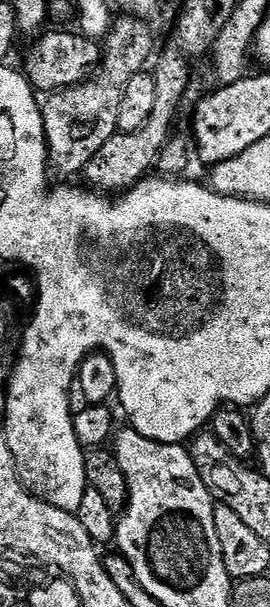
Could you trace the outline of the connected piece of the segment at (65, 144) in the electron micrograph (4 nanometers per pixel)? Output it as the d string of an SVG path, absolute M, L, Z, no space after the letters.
M140 16L120 17L113 21L112 29L106 35L99 70L82 84L49 93L48 103L43 103L44 134L48 140L50 162L64 174L79 175L102 148L102 144L118 133L118 112L122 112L126 84L130 84L132 77L147 67L144 65L148 61L148 65L153 61L152 49L156 46L156 38L144 23L147 21Z

